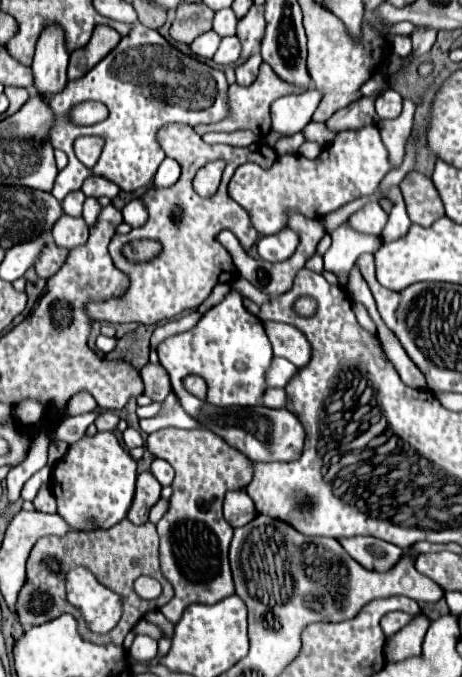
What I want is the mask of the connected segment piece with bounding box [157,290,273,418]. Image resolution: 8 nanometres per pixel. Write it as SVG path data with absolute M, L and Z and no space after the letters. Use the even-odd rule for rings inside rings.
M231 290L217 306L203 314L203 318L191 330L165 338L157 346L157 354L159 362L171 376L175 396L179 398L183 410L193 418L199 418L207 404L217 408L261 404L261 398L267 390L265 376L273 360L271 342L265 334L263 322L245 310L243 296L235 290ZM189 374L201 376L207 382L209 390L205 400L191 396L183 388L183 378Z

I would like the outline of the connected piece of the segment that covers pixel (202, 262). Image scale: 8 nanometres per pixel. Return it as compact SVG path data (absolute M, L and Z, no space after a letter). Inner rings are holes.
M165 124L157 132L157 142L163 148L163 152L169 158L179 162L181 178L169 190L155 190L155 186L149 188L143 196L143 200L149 208L149 220L141 228L133 228L125 236L121 236L121 234L113 236L113 240L109 244L109 254L113 258L113 264L131 278L131 286L121 300L109 300L105 304L101 304L101 302L89 304L89 316L93 316L99 322L109 322L109 324L123 324L123 322L157 324L161 320L175 318L181 312L197 310L197 306L211 294L213 286L231 282L237 278L237 270L231 262L231 254L221 246L221 242L217 240L217 234L221 230L229 228L241 240L245 250L251 248L259 238L259 234L251 228L247 212L227 194L227 184L229 184L233 172L241 164L255 162L261 168L271 168L271 164L277 160L277 152L265 140L257 141L259 141L259 136L253 144L253 156L247 156L249 146L232 146L238 147L239 151L222 152L221 155L221 147L227 144L207 144L190 125ZM213 160L223 160L227 164L227 170L223 176L223 190L217 190L217 194L213 198L199 198L193 192L191 182L193 182L197 170ZM137 238L159 240L163 244L163 252L147 266L125 266L121 246L125 242L131 242Z

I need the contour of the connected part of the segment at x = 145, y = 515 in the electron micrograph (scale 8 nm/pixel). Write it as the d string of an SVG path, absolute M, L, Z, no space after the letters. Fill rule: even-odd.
M141 472L137 476L135 498L133 498L133 506L131 506L131 512L127 518L133 524L145 524L149 520L149 510L161 498L161 490L163 490L163 486L157 482L157 478L151 472Z

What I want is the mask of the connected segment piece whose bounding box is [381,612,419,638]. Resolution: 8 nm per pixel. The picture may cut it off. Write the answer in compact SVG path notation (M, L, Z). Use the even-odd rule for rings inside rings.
M389 612L381 620L381 628L387 638L391 638L395 632L399 632L403 626L407 626L411 620L415 620L419 614L407 614L407 612Z

